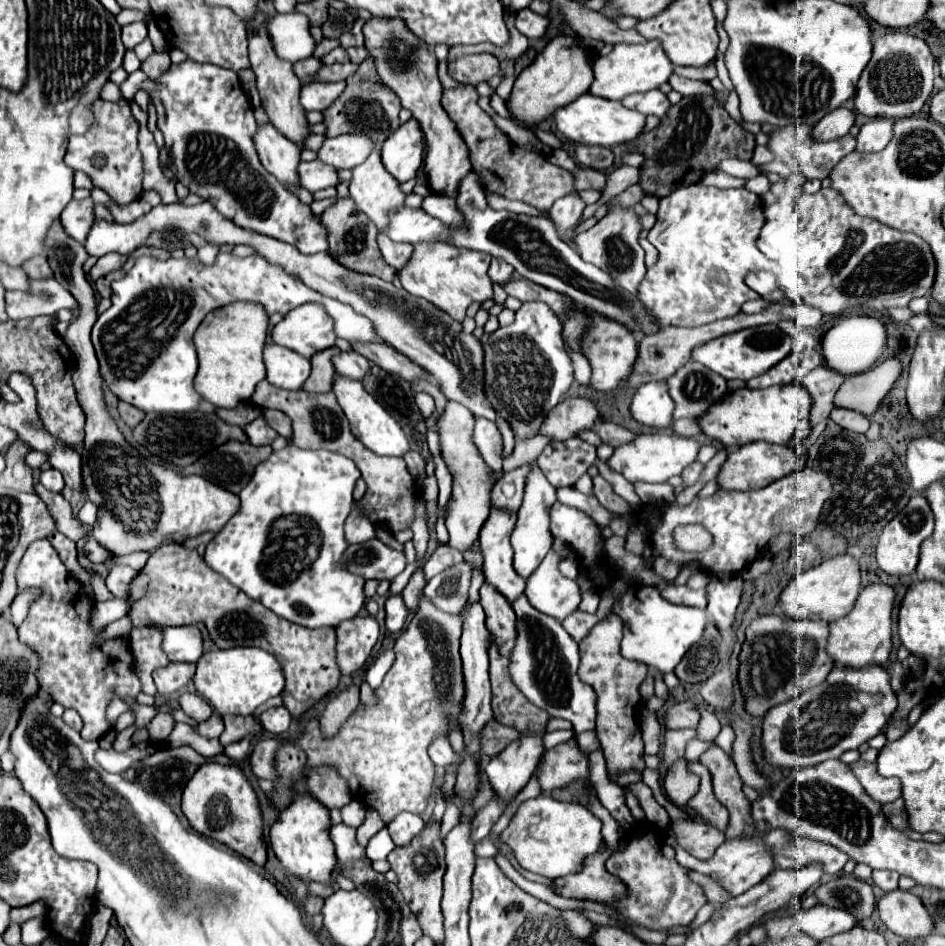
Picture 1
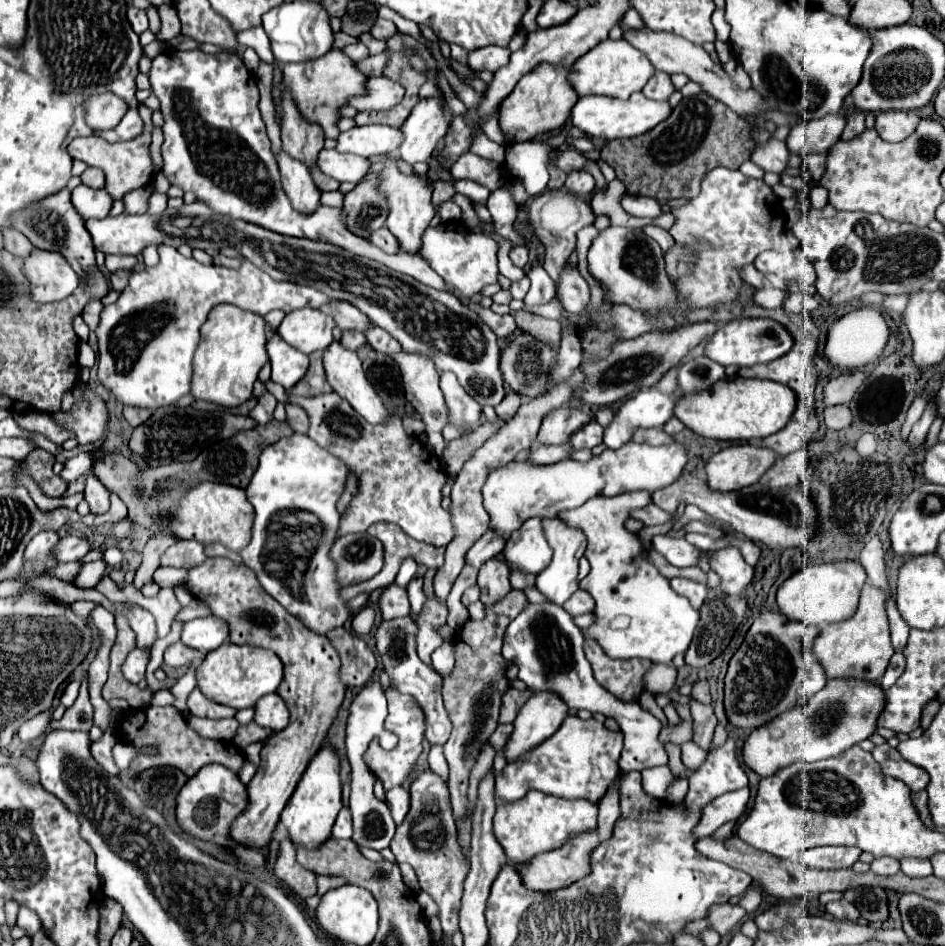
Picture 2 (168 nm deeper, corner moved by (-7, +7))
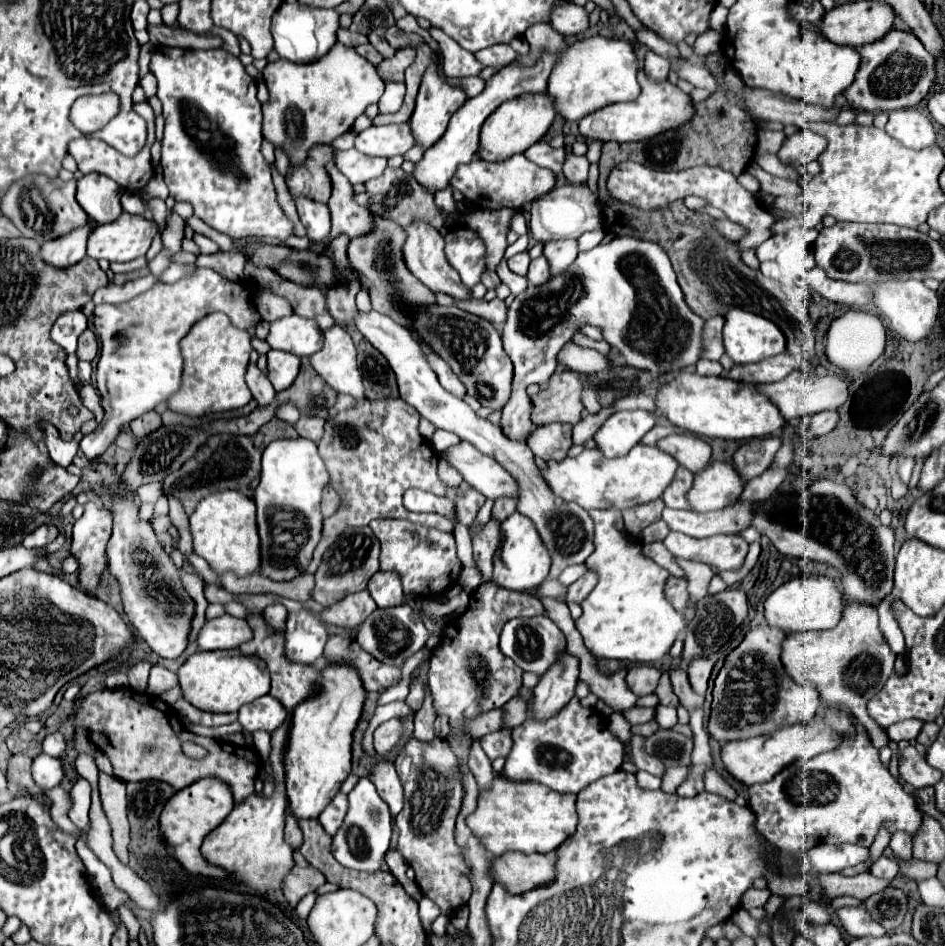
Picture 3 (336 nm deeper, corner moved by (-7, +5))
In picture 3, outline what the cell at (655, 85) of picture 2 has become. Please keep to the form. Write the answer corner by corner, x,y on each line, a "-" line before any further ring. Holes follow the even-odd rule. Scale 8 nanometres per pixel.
648,51
646,59
644,59
644,71
646,71
646,75
648,75
650,79
662,83
662,81
668,79
670,61
664,59
664,57
660,57
660,55
656,55
654,51

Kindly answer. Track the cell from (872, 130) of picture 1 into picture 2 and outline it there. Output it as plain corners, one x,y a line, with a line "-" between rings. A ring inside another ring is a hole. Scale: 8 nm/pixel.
884,111
876,113
876,131
884,141
898,143
914,133
914,127
922,121
918,111

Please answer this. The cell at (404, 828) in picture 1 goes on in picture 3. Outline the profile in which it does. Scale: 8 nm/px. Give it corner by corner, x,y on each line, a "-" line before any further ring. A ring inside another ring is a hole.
390,761
378,763
372,771
372,783
376,785
380,797
386,801
386,805
390,807
392,817
396,817
402,807
404,807
404,789
400,783
400,777
396,775
396,769

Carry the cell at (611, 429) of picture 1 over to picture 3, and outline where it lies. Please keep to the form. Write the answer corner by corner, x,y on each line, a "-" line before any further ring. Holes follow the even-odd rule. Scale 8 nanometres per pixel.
674,433
670,437
660,439
656,447
660,451
670,453
682,467
690,469
692,473
702,471
712,455
710,445
692,433

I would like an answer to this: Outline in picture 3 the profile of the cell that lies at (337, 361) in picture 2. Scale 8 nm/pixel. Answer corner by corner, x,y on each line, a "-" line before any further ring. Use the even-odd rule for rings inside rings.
334,325
324,331
324,347
310,355
310,363
334,391
346,393
354,399
366,399
356,363
356,347
344,327

